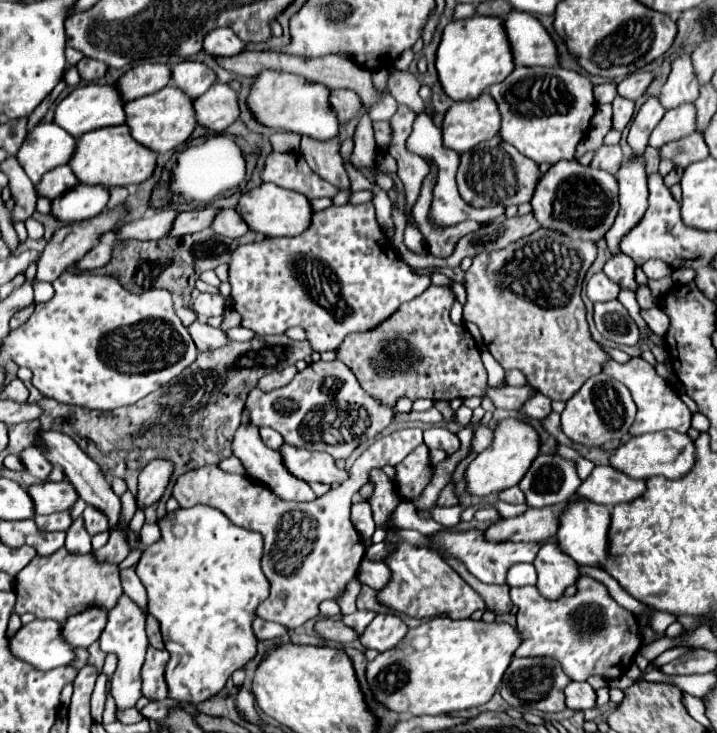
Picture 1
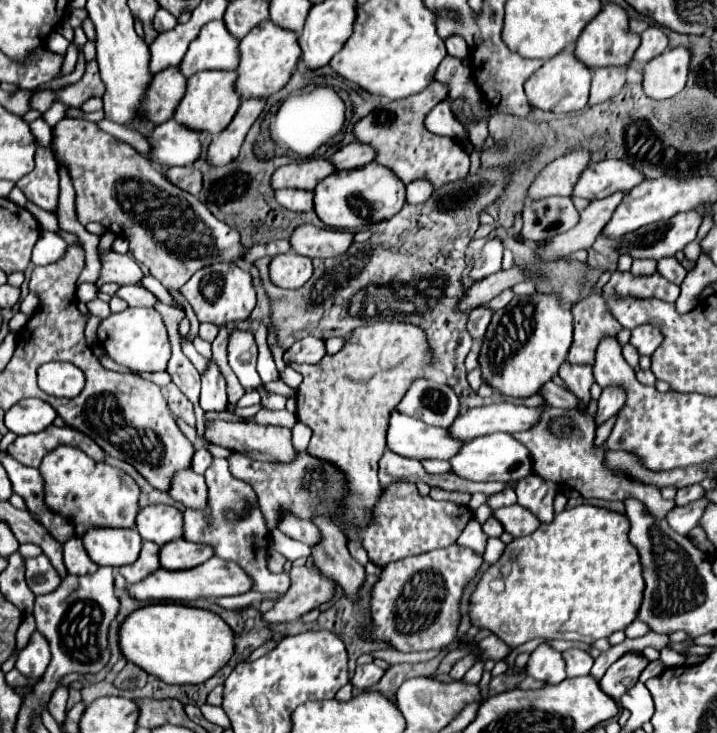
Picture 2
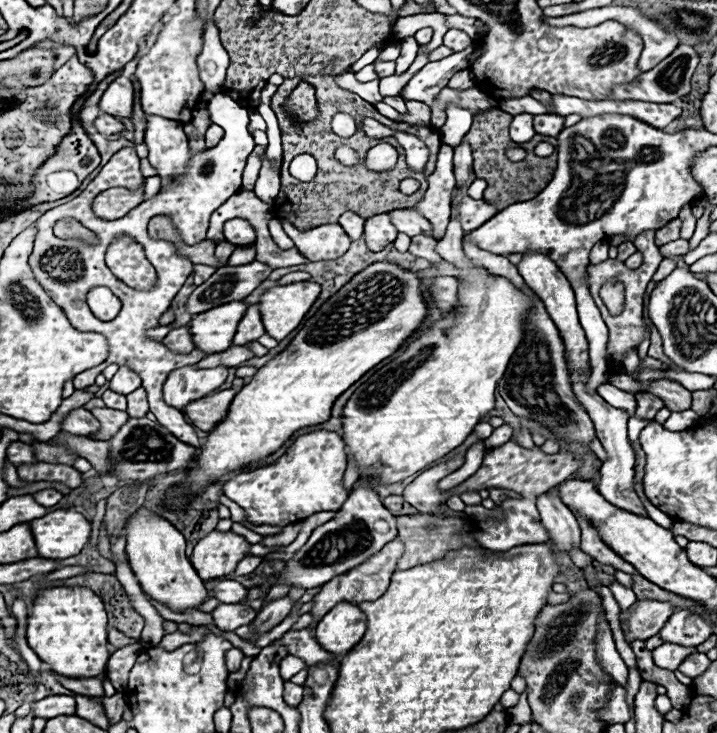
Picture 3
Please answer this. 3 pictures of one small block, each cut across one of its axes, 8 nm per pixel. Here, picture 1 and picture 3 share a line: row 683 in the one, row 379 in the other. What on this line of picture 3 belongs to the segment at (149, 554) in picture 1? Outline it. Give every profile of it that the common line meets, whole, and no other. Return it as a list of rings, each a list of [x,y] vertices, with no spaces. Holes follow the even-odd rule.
[[[194,364],[176,368],[168,374],[164,382],[164,400],[174,408],[184,410],[184,406],[196,398],[216,392],[228,378],[226,366],[216,368],[196,368]]]

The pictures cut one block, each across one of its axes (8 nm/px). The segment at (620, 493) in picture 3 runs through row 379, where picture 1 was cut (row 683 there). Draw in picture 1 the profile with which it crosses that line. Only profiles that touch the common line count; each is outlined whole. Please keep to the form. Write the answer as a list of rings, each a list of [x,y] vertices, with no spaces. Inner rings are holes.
[[[570,682],[564,690],[566,694],[566,706],[572,710],[588,710],[594,708],[596,692],[588,682]]]

